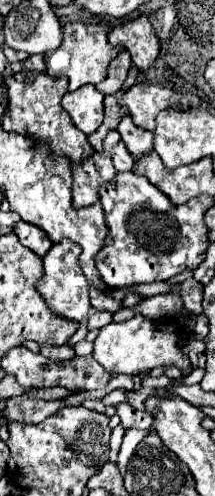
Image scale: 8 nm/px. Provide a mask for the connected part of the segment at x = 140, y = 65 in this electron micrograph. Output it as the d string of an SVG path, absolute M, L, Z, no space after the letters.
M138 17L134 21L114 27L108 35L108 41L114 47L122 45L132 55L132 63L138 71L150 69L160 53L158 37L146 17Z

